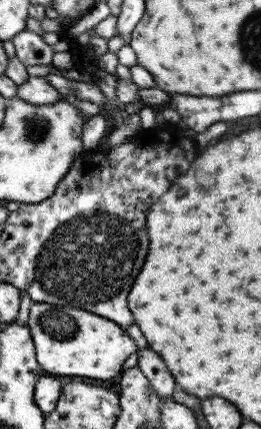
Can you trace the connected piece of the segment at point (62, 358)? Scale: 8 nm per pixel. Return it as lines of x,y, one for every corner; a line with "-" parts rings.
33,302
26,328
31,333
37,363
54,377
82,377
108,381
124,370
124,361
138,351
125,329
110,319
74,307

